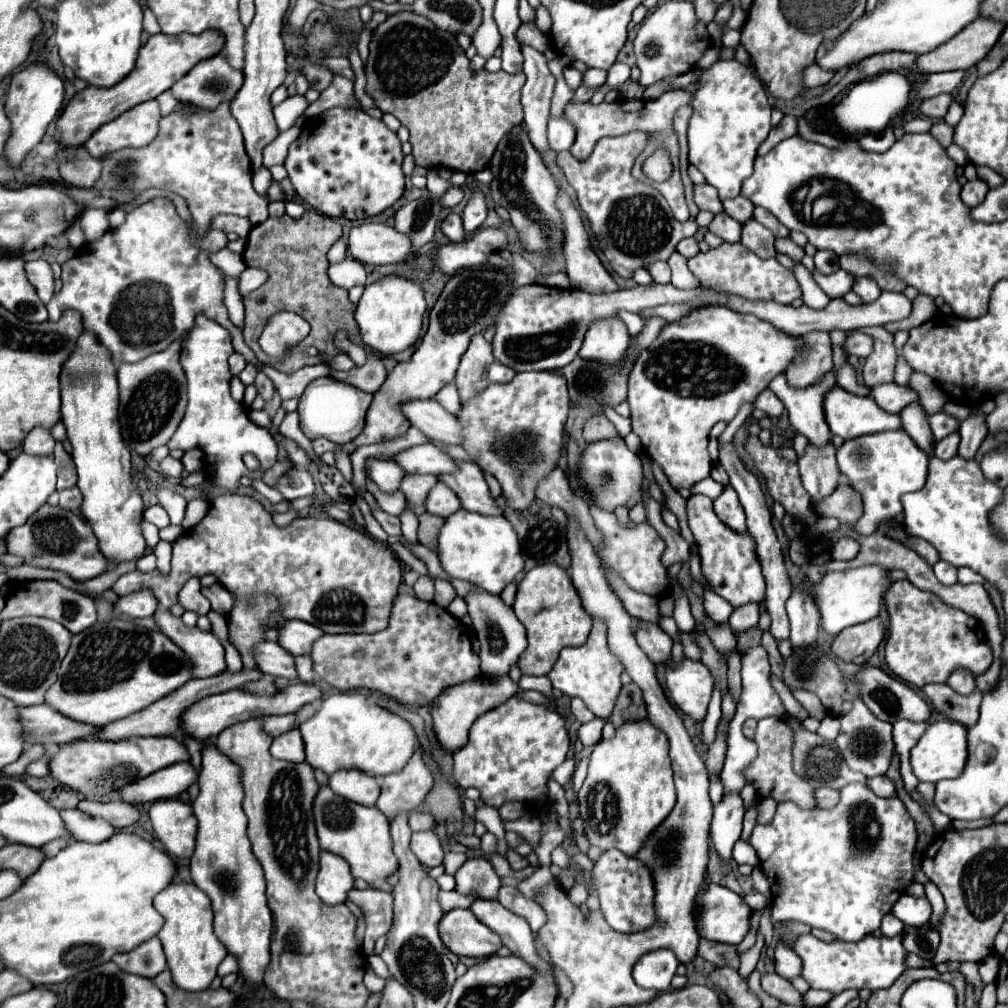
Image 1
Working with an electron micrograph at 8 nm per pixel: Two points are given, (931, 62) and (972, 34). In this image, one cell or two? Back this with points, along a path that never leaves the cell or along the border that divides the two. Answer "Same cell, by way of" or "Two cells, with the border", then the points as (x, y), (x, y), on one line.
Same cell, by way of (951, 48)

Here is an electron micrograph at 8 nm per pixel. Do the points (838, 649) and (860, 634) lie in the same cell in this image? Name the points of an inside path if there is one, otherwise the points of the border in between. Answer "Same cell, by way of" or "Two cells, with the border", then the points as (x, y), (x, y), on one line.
Same cell, by way of (847, 639)

